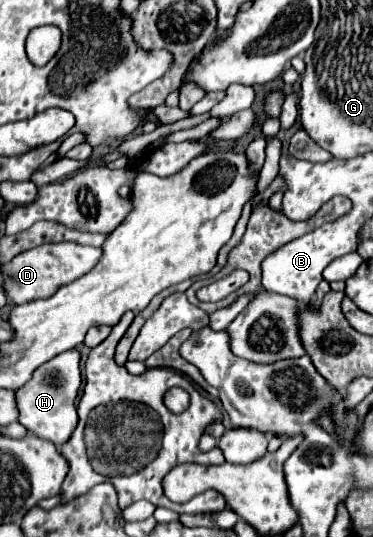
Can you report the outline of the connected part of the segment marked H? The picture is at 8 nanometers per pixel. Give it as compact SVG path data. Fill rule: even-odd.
M76 349L64 351L54 359L46 361L32 373L28 385L16 389L16 407L18 407L18 423L22 423L30 433L40 439L48 439L54 445L62 445L70 439L72 431L76 429L78 415L76 415L76 397L82 387L80 377L80 353Z

